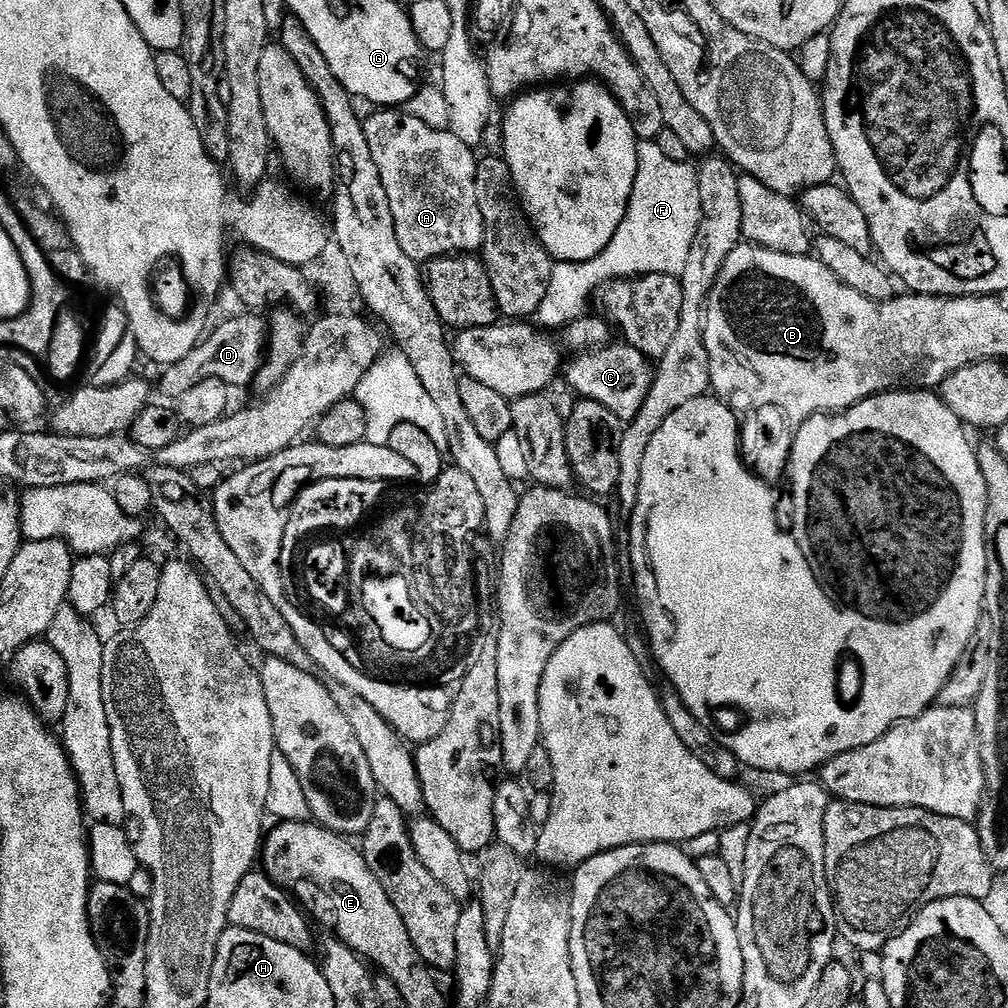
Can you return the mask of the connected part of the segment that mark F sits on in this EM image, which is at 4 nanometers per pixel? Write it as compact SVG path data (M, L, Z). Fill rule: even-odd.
M642 140L638 143L638 174L634 178L634 190L628 199L628 209L606 250L602 250L594 258L577 264L553 263L550 282L546 290L546 298L542 298L542 306L538 306L534 317L541 329L563 329L574 320L585 315L584 307L588 304L588 295L608 283L609 280L631 278L633 276L649 276L650 274L666 274L679 277L686 266L686 258L690 258L690 246L694 246L694 238L700 225L700 195L698 194L698 178L696 168L691 163L675 161L662 154L661 147L655 140Z

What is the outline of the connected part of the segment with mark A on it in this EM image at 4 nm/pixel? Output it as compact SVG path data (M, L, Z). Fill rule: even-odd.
M376 110L369 120L363 121L366 142L370 146L370 158L374 166L378 168L378 178L382 180L382 190L386 190L386 202L390 204L390 214L394 218L394 230L398 234L398 242L402 250L411 260L423 262L433 260L439 256L455 256L457 254L476 254L484 247L484 227L482 226L482 214L478 210L478 198L476 197L476 165L478 156L476 152L465 142L460 142L458 138L447 130L434 130L426 126L426 122L421 122L419 118L414 118L407 110Z

